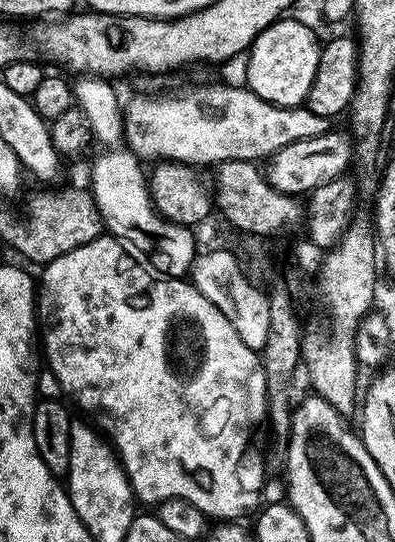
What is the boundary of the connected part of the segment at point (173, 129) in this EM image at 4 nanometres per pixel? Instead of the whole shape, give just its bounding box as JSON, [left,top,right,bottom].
[127,85,331,169]

